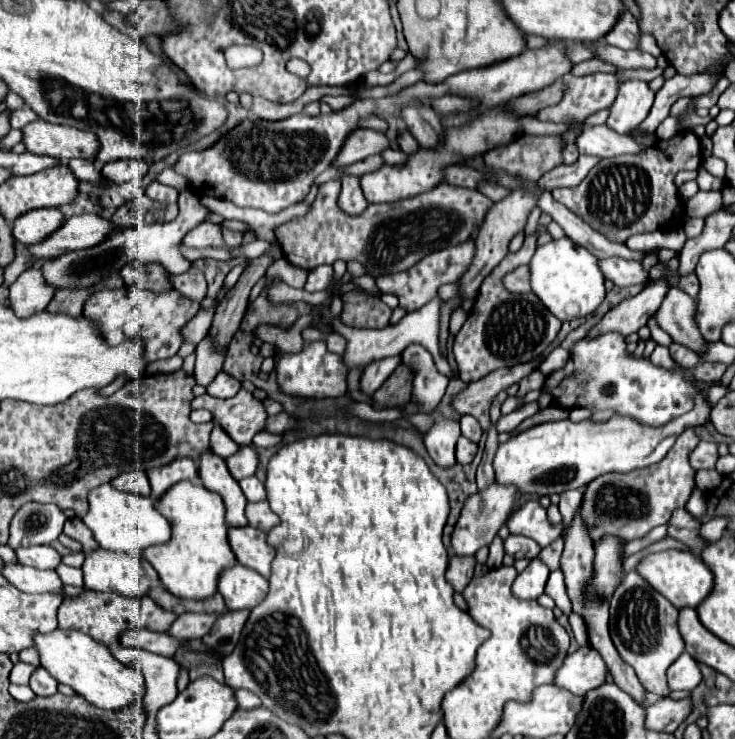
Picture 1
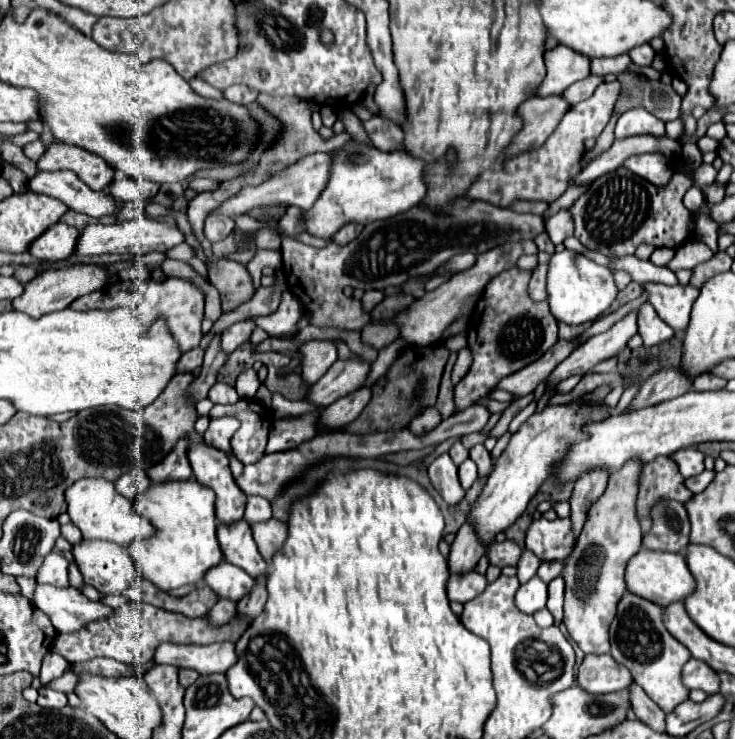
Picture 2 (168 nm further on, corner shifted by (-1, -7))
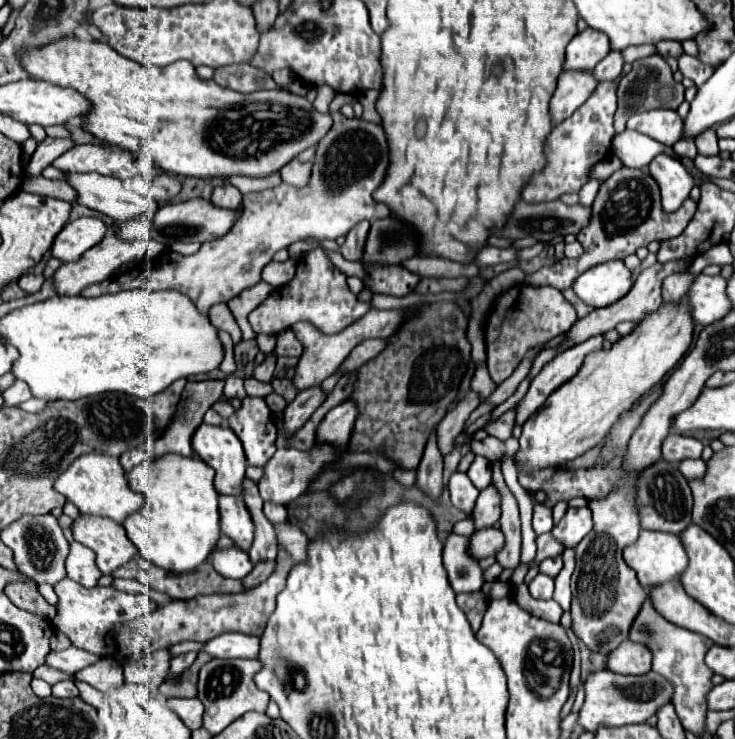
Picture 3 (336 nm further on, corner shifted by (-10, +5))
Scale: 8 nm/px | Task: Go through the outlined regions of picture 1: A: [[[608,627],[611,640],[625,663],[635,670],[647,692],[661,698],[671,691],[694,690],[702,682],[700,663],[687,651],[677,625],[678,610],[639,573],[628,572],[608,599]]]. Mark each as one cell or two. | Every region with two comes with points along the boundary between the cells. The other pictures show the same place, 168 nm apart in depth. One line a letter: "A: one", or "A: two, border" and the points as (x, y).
A: two, border (684, 652), (668, 667), (665, 673), (667, 684), (671, 690)

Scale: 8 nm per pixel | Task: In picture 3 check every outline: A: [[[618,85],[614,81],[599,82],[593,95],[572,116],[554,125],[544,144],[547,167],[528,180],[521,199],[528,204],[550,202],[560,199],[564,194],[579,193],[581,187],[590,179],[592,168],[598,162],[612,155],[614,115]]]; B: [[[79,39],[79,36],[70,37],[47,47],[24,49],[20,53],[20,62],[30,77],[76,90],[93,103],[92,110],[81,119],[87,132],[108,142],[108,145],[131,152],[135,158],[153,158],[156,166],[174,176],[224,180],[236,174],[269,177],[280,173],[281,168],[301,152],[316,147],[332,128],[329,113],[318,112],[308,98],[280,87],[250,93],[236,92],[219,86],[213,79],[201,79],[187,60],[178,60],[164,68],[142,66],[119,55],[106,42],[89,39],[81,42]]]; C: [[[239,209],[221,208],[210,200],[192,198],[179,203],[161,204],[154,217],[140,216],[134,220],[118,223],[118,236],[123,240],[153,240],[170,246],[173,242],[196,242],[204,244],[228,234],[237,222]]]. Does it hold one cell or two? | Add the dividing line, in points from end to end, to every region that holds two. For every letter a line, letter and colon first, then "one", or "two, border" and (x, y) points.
A: one
B: one
C: one

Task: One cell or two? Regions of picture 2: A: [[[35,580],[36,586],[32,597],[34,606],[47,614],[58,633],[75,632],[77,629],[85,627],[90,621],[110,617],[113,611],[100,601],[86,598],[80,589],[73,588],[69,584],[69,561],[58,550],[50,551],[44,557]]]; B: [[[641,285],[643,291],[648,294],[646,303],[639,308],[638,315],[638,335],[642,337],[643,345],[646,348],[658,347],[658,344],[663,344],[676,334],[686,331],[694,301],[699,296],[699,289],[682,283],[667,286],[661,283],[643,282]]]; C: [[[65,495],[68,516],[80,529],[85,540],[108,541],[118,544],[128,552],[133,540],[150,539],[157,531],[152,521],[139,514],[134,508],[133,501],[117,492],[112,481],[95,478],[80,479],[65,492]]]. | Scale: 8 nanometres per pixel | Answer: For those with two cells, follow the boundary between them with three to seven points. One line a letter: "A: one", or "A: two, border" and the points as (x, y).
A: two, border (36, 583), (41, 582), (62, 587), (70, 585)
B: two, border (646, 303), (648, 302), (676, 333)
C: one

